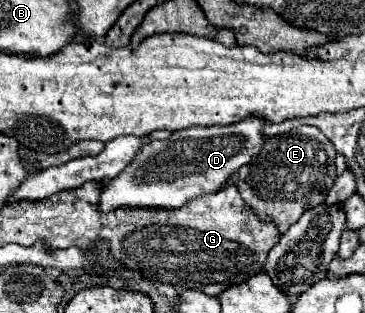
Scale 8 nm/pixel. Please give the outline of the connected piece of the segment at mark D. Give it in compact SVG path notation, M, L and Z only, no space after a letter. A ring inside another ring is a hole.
M254 116L228 126L192 126L172 132L168 140L156 140L144 146L126 170L104 182L100 208L104 212L122 206L180 208L192 198L218 192L252 156L256 156L256 152L260 152L266 140L262 134L266 124L268 120Z

